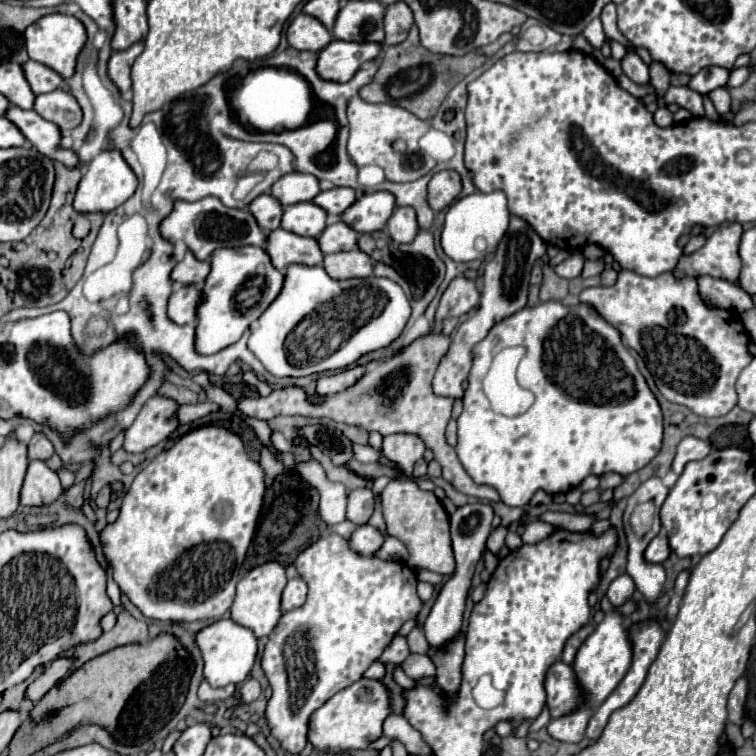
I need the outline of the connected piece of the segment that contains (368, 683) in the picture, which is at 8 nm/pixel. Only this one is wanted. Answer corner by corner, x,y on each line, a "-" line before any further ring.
358,679
350,687
338,691
310,717
308,741
320,751
348,751
368,749
378,737
382,737
382,723
392,713
390,689
378,679

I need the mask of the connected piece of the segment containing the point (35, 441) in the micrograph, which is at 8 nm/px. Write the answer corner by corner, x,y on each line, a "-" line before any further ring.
34,433
28,443
28,459
48,459
54,455
54,445
46,439
44,433

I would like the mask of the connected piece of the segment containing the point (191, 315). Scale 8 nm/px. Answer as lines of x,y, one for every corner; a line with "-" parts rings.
176,287
170,303
168,303
168,315
174,323
196,323
196,307
200,305
200,287

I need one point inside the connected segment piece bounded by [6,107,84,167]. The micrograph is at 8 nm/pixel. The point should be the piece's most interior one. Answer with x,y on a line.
45,136

